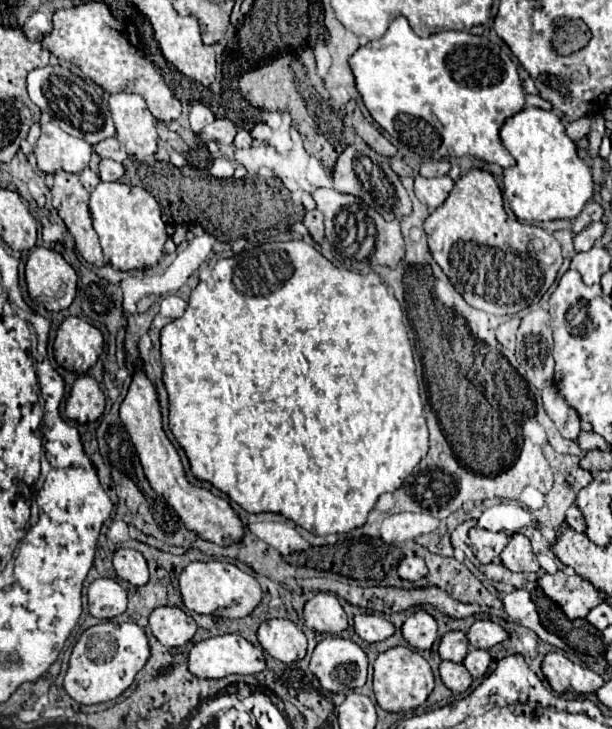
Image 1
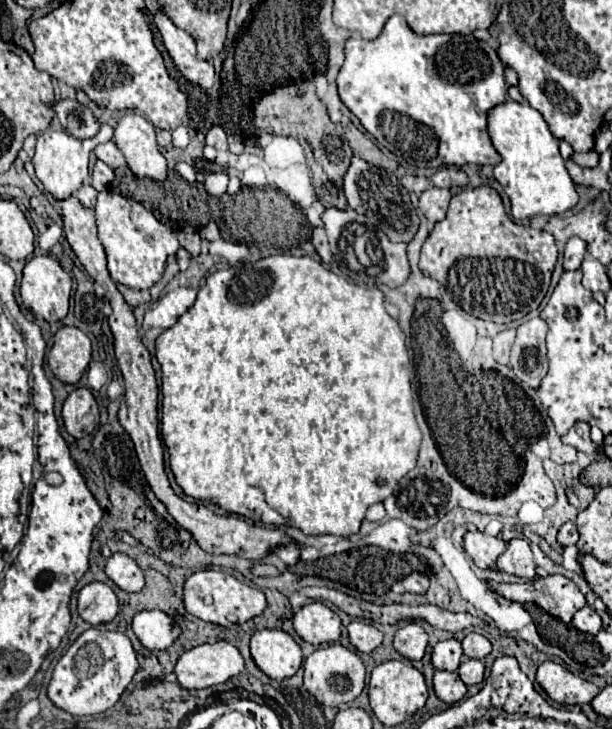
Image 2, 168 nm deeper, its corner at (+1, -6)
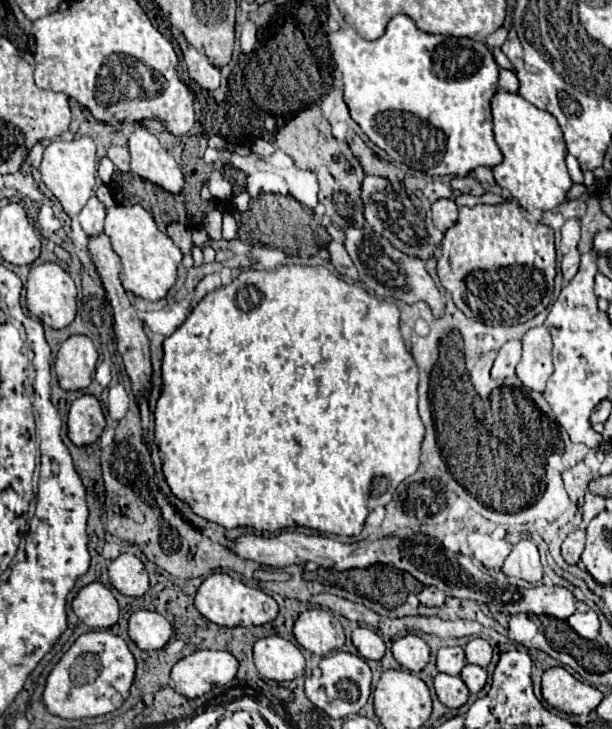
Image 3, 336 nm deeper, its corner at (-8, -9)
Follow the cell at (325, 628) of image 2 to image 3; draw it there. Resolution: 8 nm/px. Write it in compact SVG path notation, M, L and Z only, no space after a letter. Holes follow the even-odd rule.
M307 609L299 615L293 627L297 643L311 653L327 655L345 645L345 633L339 619L327 609Z

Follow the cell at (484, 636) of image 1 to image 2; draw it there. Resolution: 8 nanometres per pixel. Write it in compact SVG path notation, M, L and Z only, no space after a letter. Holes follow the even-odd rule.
M468 634L468 636L462 640L462 648L464 648L464 656L482 660L484 656L490 654L492 644L488 642L488 638L484 638L484 636L480 636L480 634Z

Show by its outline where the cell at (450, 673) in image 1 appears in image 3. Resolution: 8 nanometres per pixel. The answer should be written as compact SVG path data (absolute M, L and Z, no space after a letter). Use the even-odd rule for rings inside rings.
M439 673L435 677L435 691L439 701L449 709L459 709L461 705L467 703L467 697L469 697L469 689L463 683L463 679L445 675L445 673Z

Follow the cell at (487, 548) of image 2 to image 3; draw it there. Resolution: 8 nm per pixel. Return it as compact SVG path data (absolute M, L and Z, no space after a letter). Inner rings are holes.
M473 531L469 535L469 547L477 561L481 561L487 569L499 569L505 561L505 557L511 553L511 543L507 541L495 541L489 535L481 535Z

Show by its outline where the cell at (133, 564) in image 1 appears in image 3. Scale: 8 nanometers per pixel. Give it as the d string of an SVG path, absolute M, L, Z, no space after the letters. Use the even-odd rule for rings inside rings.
M119 555L109 565L109 581L111 585L129 597L141 597L149 589L149 575L145 565L135 555Z

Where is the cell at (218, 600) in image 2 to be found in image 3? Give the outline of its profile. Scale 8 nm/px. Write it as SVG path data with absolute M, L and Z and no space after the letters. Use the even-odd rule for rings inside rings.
M213 573L201 583L201 587L197 589L197 595L195 595L195 607L205 619L209 619L217 625L223 625L223 627L263 625L263 623L273 621L279 611L277 601L271 595L263 593L261 589L247 587L239 579L229 577L227 573Z

